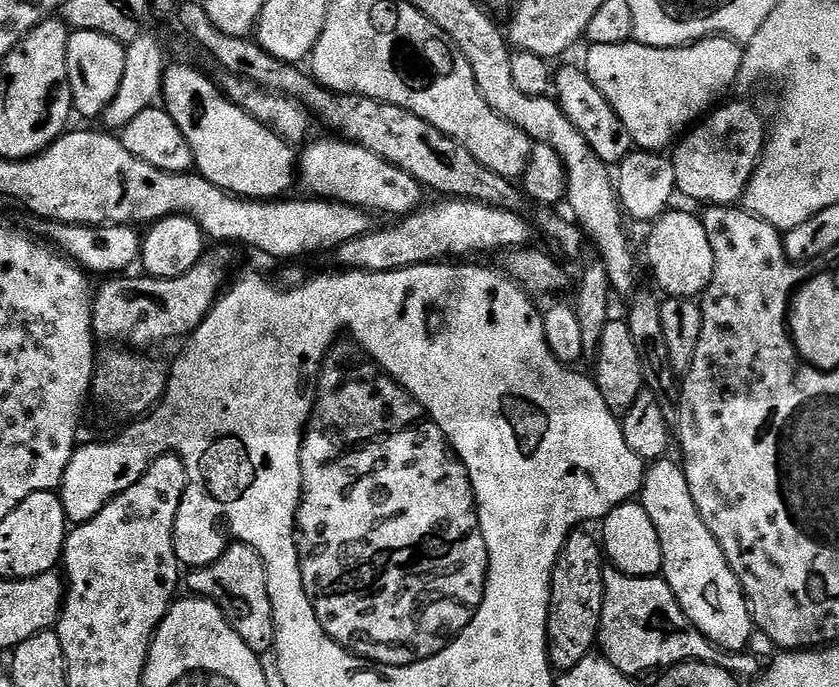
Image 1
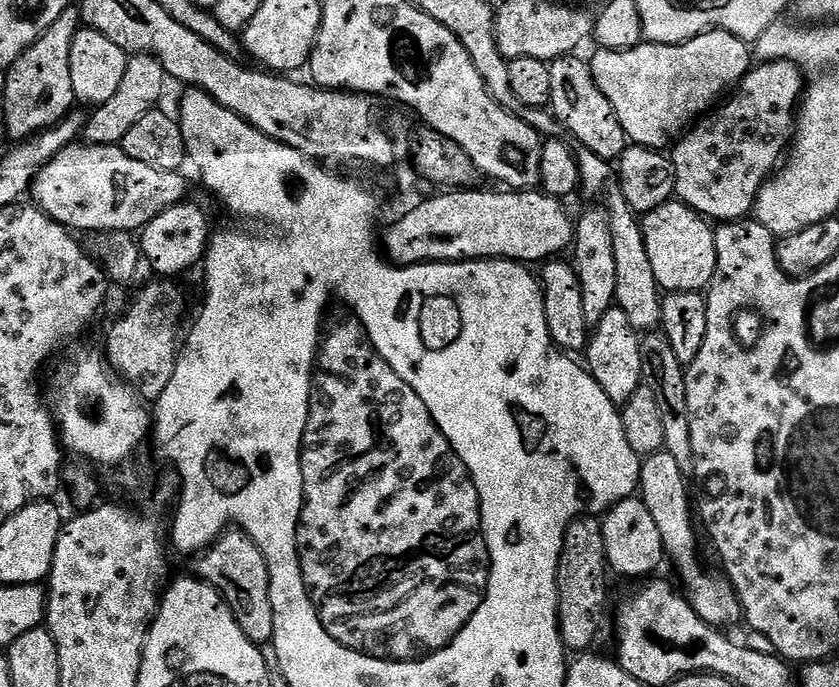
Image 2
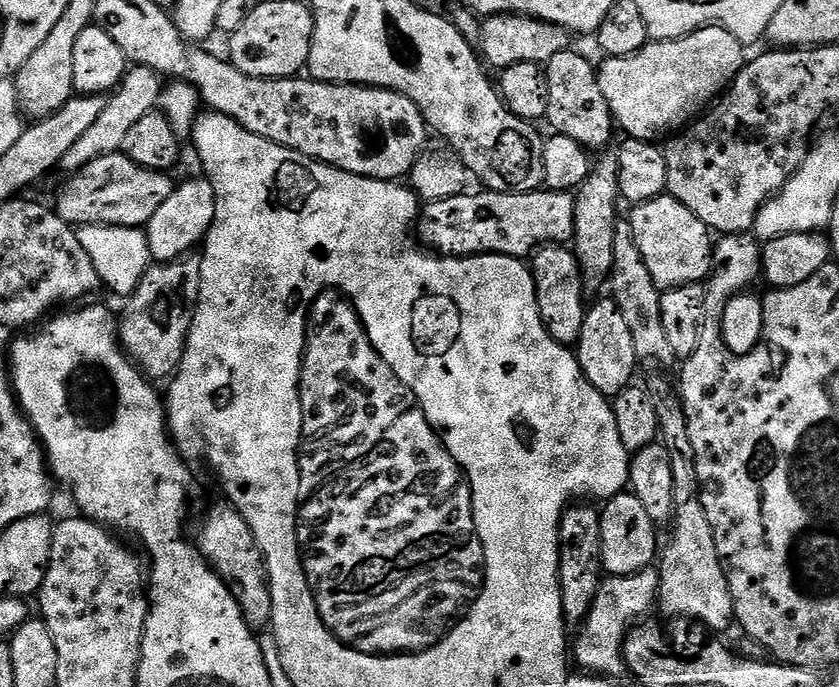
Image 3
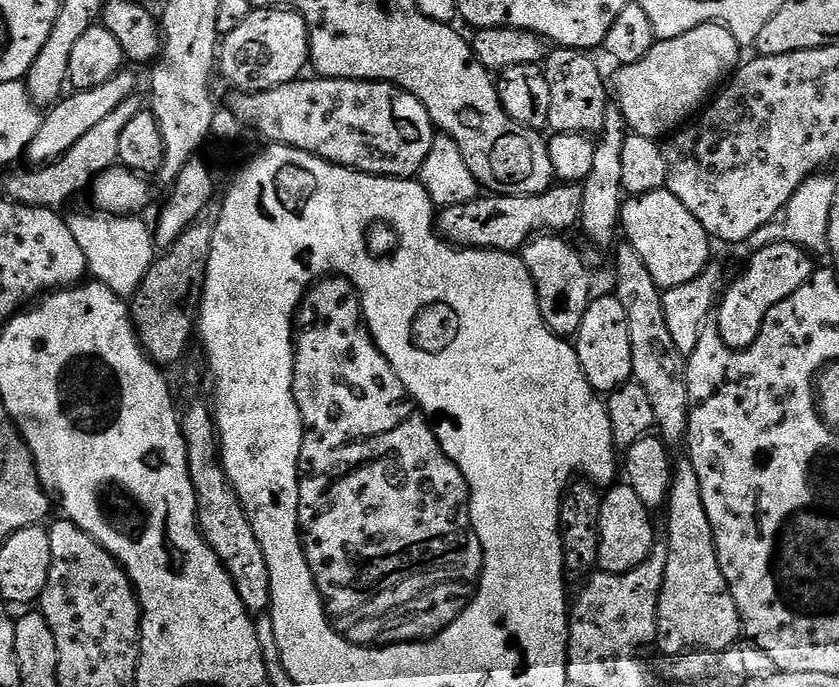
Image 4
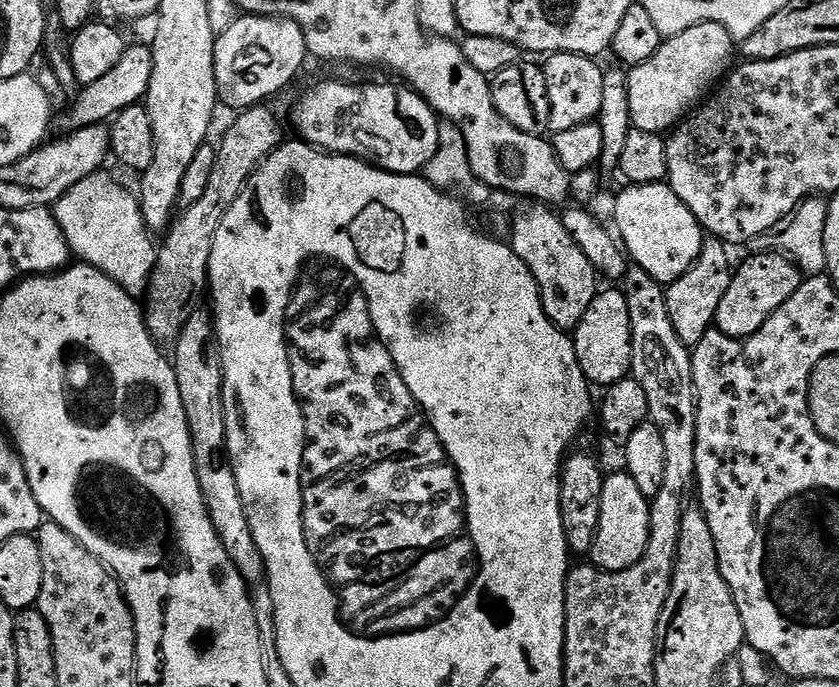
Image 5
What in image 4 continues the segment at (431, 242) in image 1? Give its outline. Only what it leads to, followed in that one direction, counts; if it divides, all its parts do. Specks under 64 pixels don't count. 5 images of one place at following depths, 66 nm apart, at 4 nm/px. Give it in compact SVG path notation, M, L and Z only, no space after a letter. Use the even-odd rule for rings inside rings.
M583 183L553 186L537 196L498 196L484 194L468 204L452 205L443 209L438 216L438 231L450 244L461 248L488 248L492 252L519 253L529 240L537 234L568 234L580 223L582 214Z

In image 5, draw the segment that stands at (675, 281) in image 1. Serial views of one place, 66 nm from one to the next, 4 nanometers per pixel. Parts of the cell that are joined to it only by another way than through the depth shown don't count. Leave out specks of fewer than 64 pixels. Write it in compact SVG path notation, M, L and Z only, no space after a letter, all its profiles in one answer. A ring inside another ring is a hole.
M667 183L634 184L615 197L615 231L619 243L637 268L646 270L662 286L674 283L686 274L700 257L706 233L690 214L686 202L674 194Z

